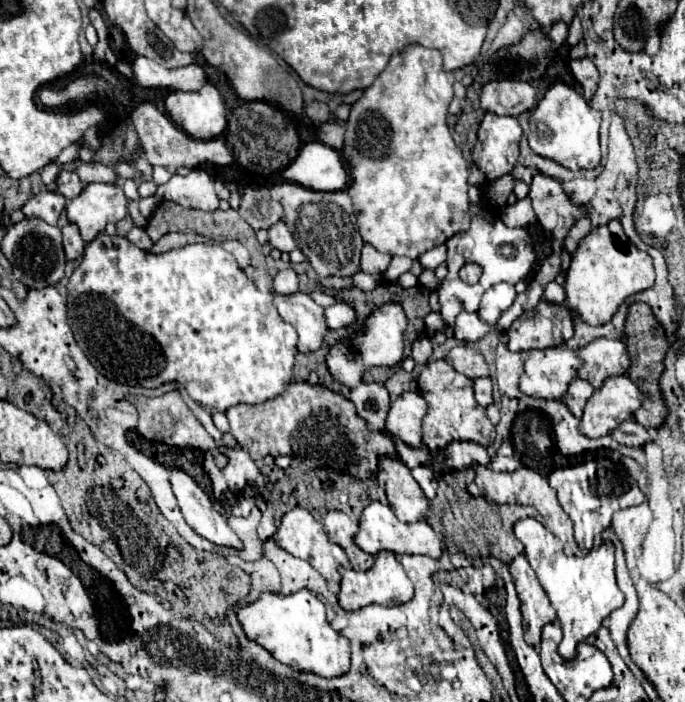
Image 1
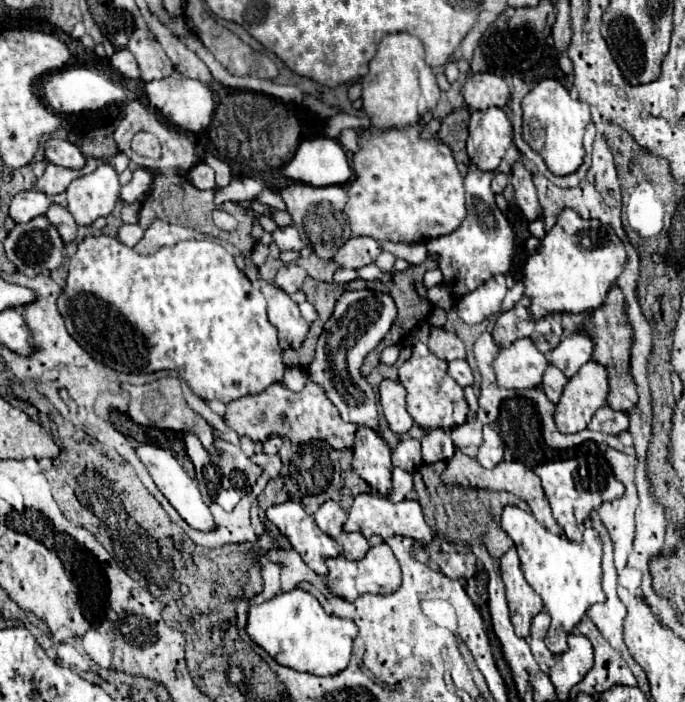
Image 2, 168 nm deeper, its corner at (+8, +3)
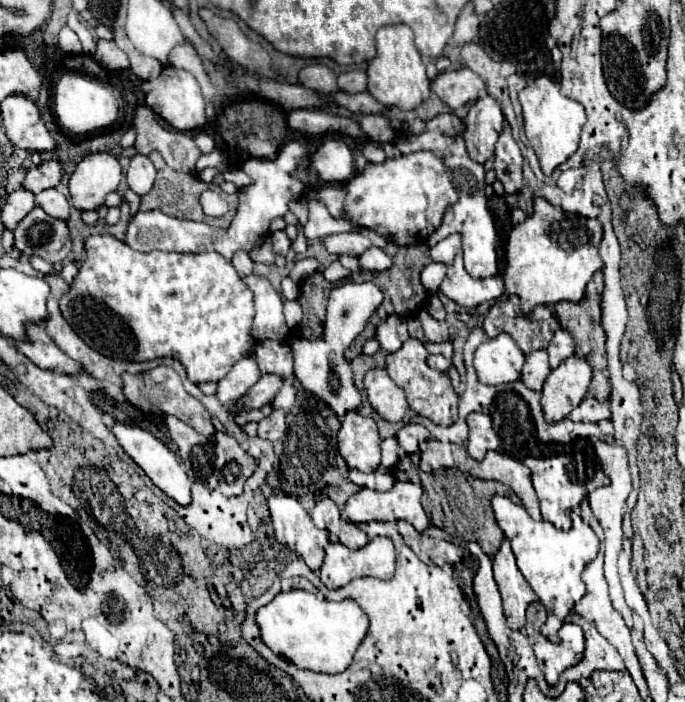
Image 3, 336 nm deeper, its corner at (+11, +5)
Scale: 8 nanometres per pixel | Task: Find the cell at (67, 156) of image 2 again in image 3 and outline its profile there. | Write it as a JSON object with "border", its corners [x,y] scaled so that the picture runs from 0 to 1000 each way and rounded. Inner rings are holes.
{"border":[[[19,135],[1,147],[1,170],[16,204],[39,215],[80,218],[83,201],[66,184],[54,150],[34,138]]]}

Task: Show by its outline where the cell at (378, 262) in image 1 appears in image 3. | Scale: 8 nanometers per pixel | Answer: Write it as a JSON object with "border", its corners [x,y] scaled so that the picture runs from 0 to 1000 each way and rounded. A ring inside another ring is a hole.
{"border":[[[495,332],[495,335],[474,338],[474,352],[489,366],[498,366],[498,363],[521,366],[521,363],[530,363],[542,352],[542,346],[527,332]]]}

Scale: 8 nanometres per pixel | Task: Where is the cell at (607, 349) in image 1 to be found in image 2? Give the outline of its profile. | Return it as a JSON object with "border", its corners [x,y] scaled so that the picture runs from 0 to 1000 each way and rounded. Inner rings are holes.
{"border":[[[855,474],[820,480],[818,491],[809,500],[803,500],[800,509],[803,517],[812,520],[826,537],[835,537],[847,526],[847,520],[864,511],[864,486]]]}

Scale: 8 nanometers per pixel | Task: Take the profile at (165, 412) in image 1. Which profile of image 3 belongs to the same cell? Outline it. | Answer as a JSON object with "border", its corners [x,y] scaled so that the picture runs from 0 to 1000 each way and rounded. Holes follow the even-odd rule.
{"border":[[[232,520],[215,531],[203,531],[203,534],[188,534],[188,531],[180,531],[180,560],[185,566],[185,571],[191,577],[197,577],[200,583],[206,583],[209,588],[226,588],[226,591],[253,591],[270,603],[276,603],[285,614],[291,614],[293,620],[299,623],[308,623],[314,617],[311,605],[308,605],[308,597],[305,597],[305,588],[299,585],[299,580],[285,568],[279,566],[270,554],[267,554],[267,546],[264,546],[264,537],[250,526],[250,523],[241,523],[241,520]]]}

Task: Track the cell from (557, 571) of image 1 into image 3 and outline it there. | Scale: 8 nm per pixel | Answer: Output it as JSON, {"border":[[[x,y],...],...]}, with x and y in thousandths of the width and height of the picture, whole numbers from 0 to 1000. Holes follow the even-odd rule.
{"border":[[[720,708],[720,728],[723,739],[746,771],[749,788],[755,793],[755,808],[766,819],[775,839],[784,845],[787,856],[799,868],[799,885],[790,893],[790,902],[804,913],[813,916],[813,899],[825,887],[825,879],[836,870],[845,853],[854,848],[854,830],[848,825],[854,808],[872,793],[874,788],[874,768],[866,754],[839,734],[836,751],[831,756],[816,756],[799,742],[778,742],[764,719],[752,719],[743,708]]]}

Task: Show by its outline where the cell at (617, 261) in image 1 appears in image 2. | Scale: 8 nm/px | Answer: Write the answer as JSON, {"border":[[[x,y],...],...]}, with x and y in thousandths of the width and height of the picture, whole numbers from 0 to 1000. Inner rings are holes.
{"border":[[[835,298],[815,303],[812,321],[797,329],[782,360],[774,360],[762,380],[765,420],[774,423],[774,446],[788,454],[800,446],[861,446],[882,432],[888,406],[899,400],[917,372],[908,343],[891,321],[870,312],[850,312]]]}

